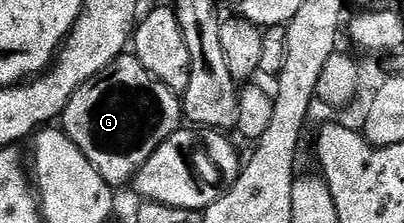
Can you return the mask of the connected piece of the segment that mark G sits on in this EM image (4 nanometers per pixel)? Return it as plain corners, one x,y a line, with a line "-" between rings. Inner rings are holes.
124,53
76,89
60,123
106,184
121,189
133,180
159,145
183,126
184,116
181,98
150,75
133,54

